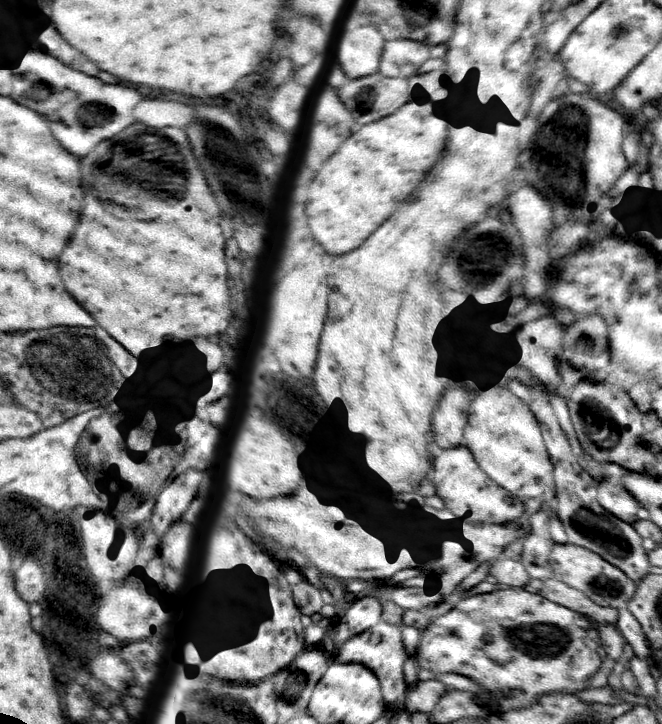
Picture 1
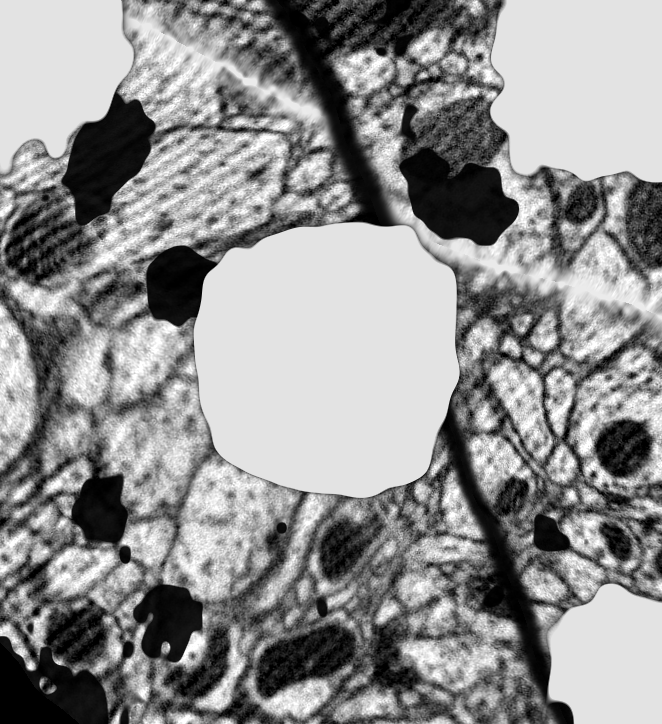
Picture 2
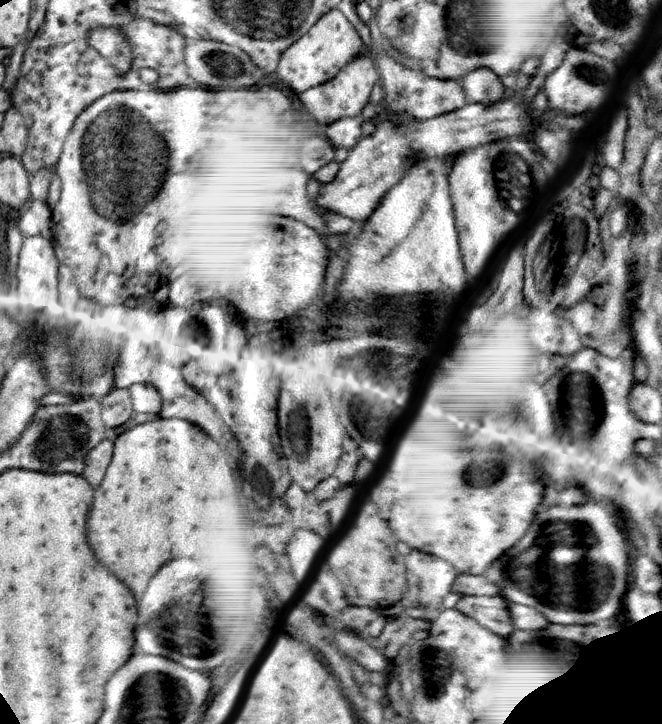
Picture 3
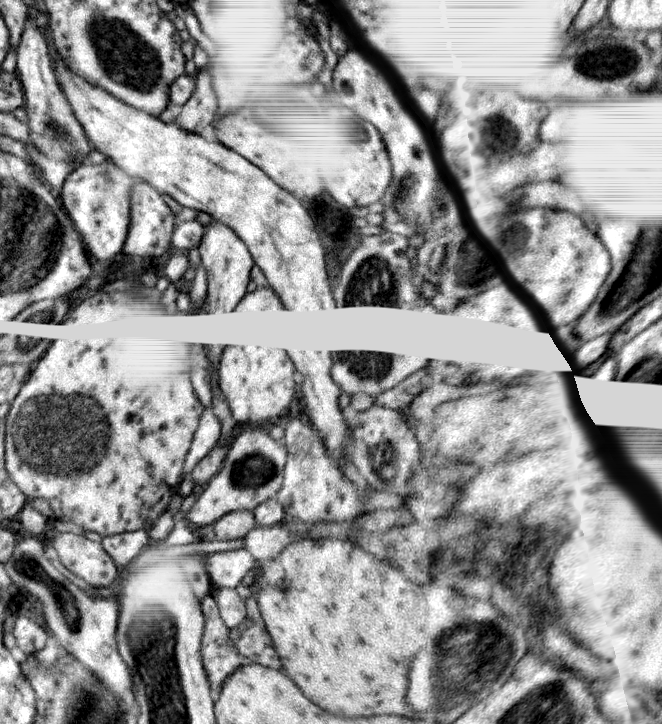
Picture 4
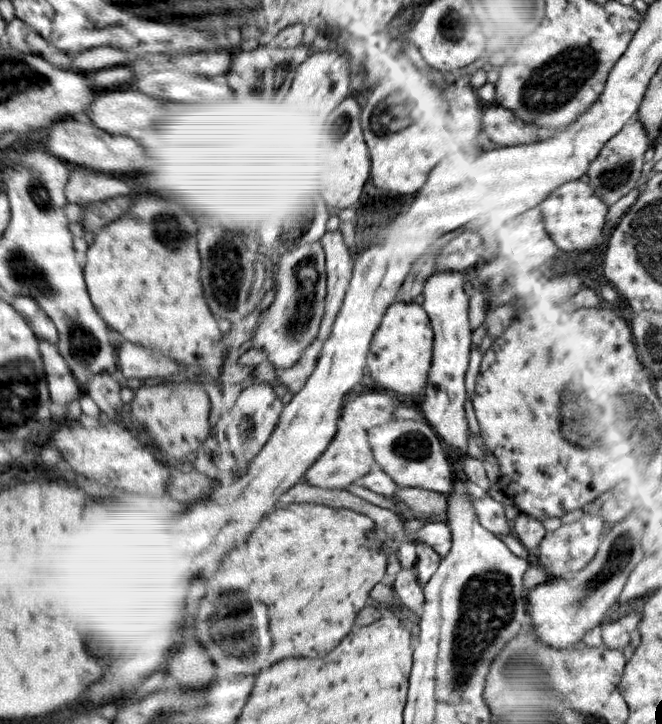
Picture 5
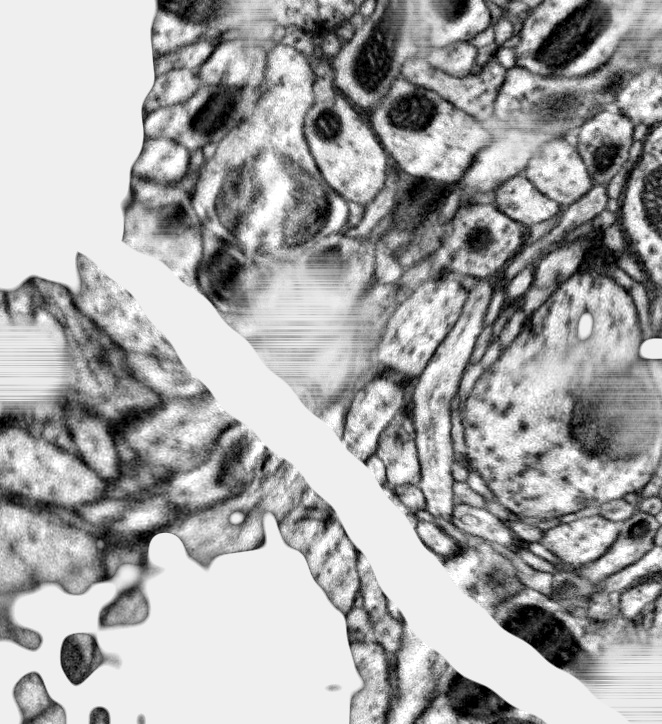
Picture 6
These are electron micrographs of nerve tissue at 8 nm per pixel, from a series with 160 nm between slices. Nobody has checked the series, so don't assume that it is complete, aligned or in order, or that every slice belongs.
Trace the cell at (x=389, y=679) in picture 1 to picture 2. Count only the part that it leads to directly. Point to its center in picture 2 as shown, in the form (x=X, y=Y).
(x=584, y=334)

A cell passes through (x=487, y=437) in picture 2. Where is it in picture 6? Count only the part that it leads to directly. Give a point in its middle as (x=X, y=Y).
(x=430, y=138)

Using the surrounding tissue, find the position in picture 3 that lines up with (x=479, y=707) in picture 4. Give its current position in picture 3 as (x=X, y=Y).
(x=155, y=654)

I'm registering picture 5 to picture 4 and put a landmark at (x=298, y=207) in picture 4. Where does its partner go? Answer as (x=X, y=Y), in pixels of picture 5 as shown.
(x=376, y=218)

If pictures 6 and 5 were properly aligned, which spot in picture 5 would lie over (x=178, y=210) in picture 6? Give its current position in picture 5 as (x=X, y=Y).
(x=184, y=217)

